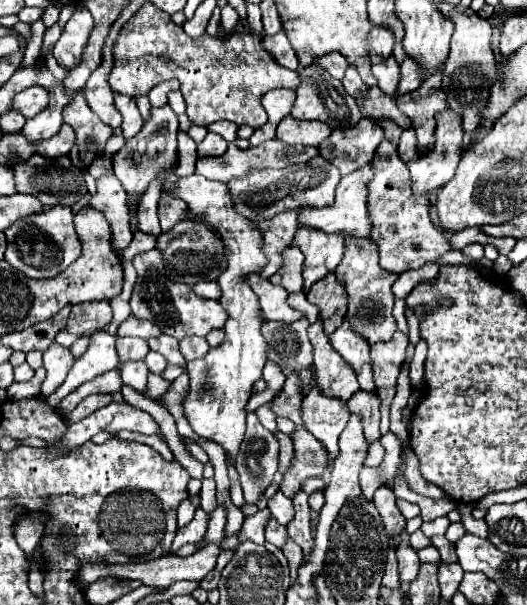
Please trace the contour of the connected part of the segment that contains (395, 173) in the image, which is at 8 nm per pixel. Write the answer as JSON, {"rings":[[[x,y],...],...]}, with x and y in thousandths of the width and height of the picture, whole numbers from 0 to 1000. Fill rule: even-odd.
{"rings":[[[698,192],[706,202],[717,202],[729,215],[729,231],[721,235],[717,248],[710,251],[710,294],[698,301],[698,350],[706,364],[706,383],[702,393],[717,403],[721,410],[721,440],[740,446],[740,450],[770,450],[805,440],[808,433],[839,433],[839,440],[911,440],[934,446],[937,433],[899,430],[880,423],[873,413],[858,413],[850,393],[843,393],[839,383],[824,377],[812,357],[812,327],[797,327],[782,317],[782,301],[778,301],[778,284],[767,271],[767,264],[755,255],[755,235],[763,225],[763,212],[740,198],[740,195],[710,195]]]}

